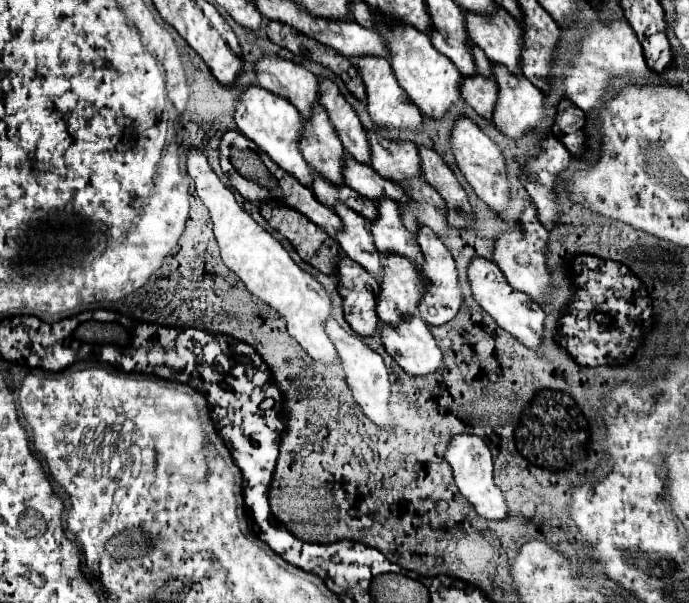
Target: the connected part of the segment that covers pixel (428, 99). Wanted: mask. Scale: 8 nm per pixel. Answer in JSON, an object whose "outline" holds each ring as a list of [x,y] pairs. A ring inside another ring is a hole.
{"outline":[[[400,30],[400,34],[384,34],[384,38],[392,46],[392,70],[396,78],[400,78],[400,86],[406,90],[410,100],[420,108],[420,112],[428,118],[440,120],[452,106],[462,102],[462,82],[464,76],[456,70],[456,66],[440,54],[428,34],[420,34],[418,30]]]}

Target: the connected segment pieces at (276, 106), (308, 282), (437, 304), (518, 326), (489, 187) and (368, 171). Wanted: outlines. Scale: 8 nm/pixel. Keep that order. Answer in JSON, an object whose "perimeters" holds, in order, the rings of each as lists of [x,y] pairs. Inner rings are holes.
{"perimeters":[[[[250,86],[242,94],[242,100],[240,100],[240,106],[236,108],[234,120],[236,120],[238,130],[248,140],[252,140],[264,154],[268,154],[282,170],[292,174],[302,186],[312,188],[312,182],[314,182],[312,174],[314,172],[308,166],[308,162],[304,160],[302,150],[300,150],[302,128],[304,128],[302,126],[302,118],[300,118],[300,112],[290,102],[286,102],[284,98],[264,90],[260,86]]],[[[200,150],[188,152],[188,174],[196,182],[196,194],[210,210],[214,222],[214,236],[220,246],[220,256],[224,264],[238,274],[246,288],[280,312],[288,322],[288,332],[298,340],[298,344],[312,356],[312,360],[322,364],[340,366],[340,356],[324,330],[324,322],[332,318],[330,294],[324,286],[308,272],[304,272],[286,252],[286,248],[236,202],[230,188],[226,188],[220,178],[208,166],[206,156]]],[[[422,230],[420,236],[418,236],[418,242],[420,242],[420,248],[424,250],[424,256],[426,256],[426,262],[424,266],[420,266],[422,274],[424,274],[424,280],[426,280],[426,294],[418,306],[418,312],[420,316],[430,324],[430,326],[442,326],[446,322],[450,322],[462,308],[462,302],[464,302],[464,296],[462,296],[462,290],[460,290],[460,284],[458,284],[458,268],[456,268],[456,260],[452,256],[452,252],[442,244],[440,238],[436,238],[432,232],[428,230]]],[[[474,258],[468,270],[468,278],[472,284],[472,294],[476,298],[476,302],[480,302],[480,306],[496,320],[496,324],[506,330],[508,334],[512,334],[518,342],[522,342],[526,348],[530,350],[542,350],[542,340],[544,340],[544,310],[532,302],[532,298],[528,298],[524,292],[514,290],[506,276],[502,274],[502,270],[492,262],[492,260],[484,260],[484,258]]],[[[460,118],[456,128],[452,130],[452,148],[456,156],[458,168],[464,172],[468,184],[474,188],[478,198],[482,198],[494,212],[504,212],[510,204],[510,182],[506,176],[506,160],[500,148],[488,138],[472,120]]],[[[348,158],[348,186],[358,194],[370,198],[372,202],[380,202],[380,198],[384,196],[378,174],[370,166],[360,166],[354,158]]]]}

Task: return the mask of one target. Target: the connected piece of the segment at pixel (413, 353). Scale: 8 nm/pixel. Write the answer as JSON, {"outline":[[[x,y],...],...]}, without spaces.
{"outline":[[[416,314],[404,318],[398,328],[382,326],[382,342],[386,352],[398,362],[398,366],[412,376],[426,376],[444,370],[444,354],[432,336],[428,324]]]}

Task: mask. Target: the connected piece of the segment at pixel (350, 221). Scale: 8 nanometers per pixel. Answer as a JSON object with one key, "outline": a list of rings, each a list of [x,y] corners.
{"outline":[[[338,206],[336,214],[344,222],[342,234],[336,236],[342,252],[350,260],[360,264],[366,272],[380,276],[382,274],[380,252],[374,246],[374,238],[372,238],[368,222],[364,222],[364,218],[360,218],[360,214],[356,214],[354,210],[348,210],[346,206]]]}

